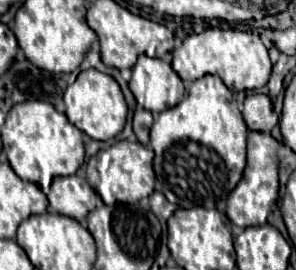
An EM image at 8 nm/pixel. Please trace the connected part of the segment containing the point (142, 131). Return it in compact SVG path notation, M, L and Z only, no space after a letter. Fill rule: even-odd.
M136 109L134 113L134 133L142 145L148 145L150 137L150 127L152 127L152 113L146 109Z

